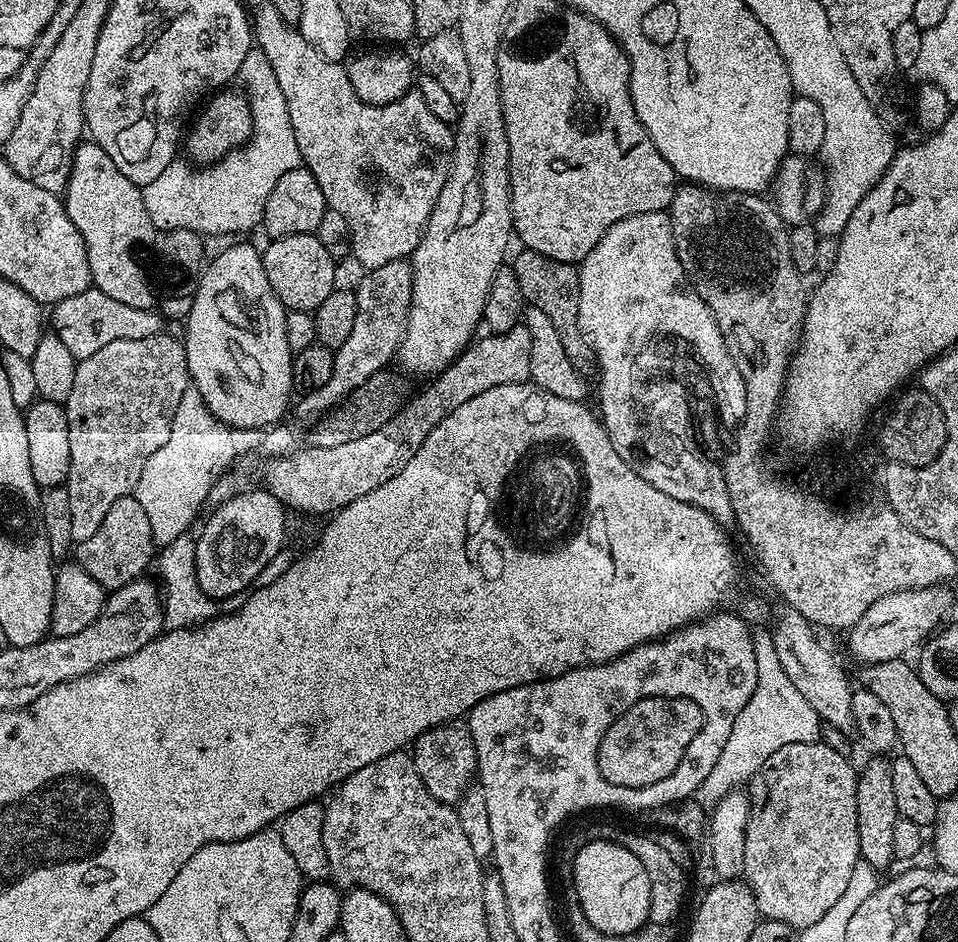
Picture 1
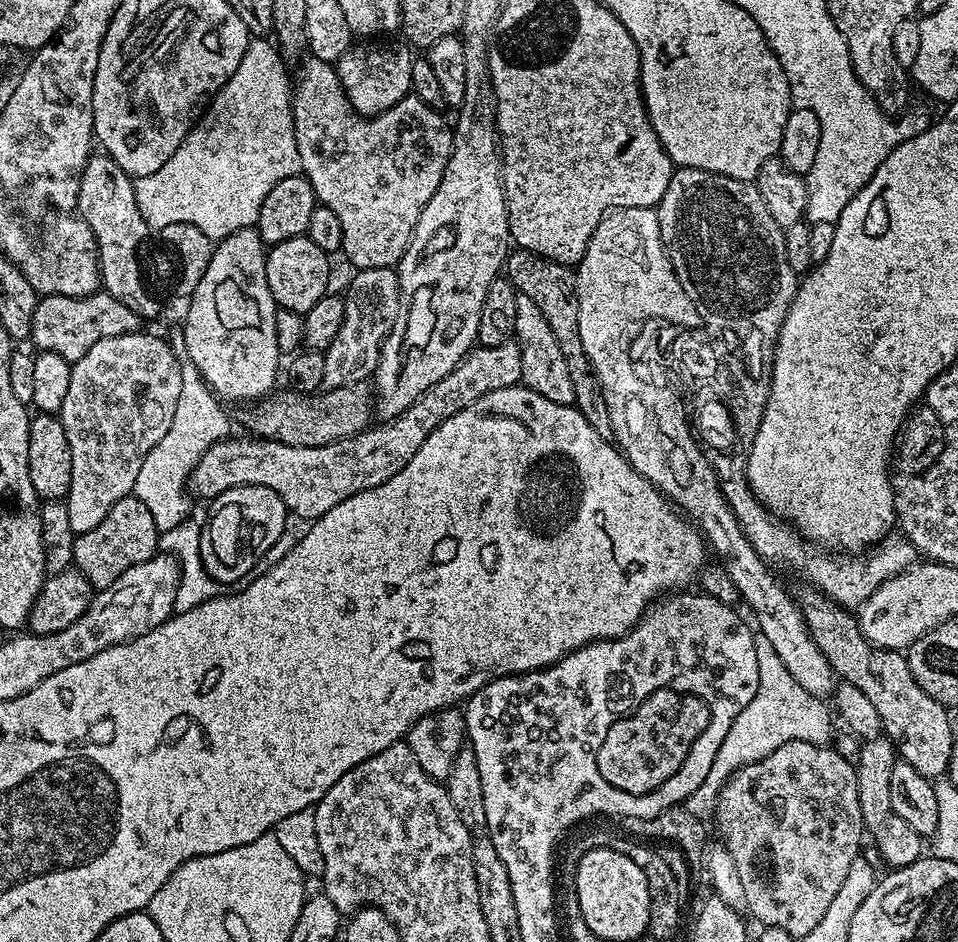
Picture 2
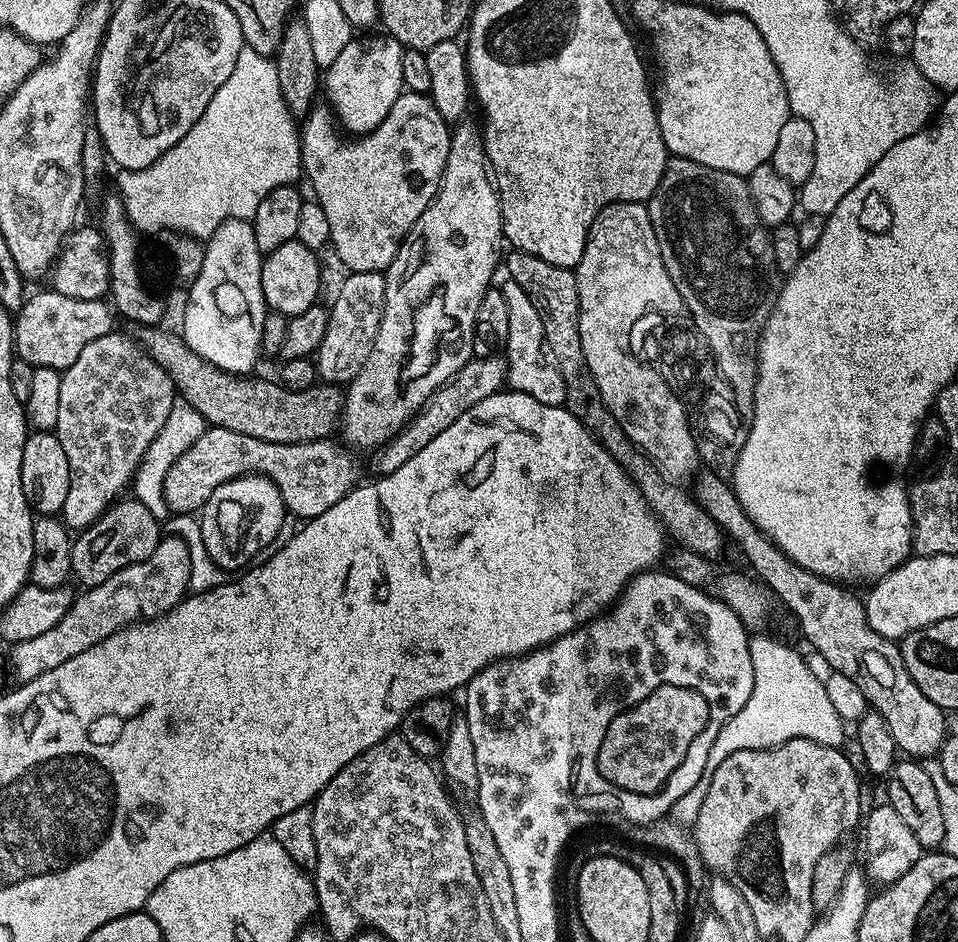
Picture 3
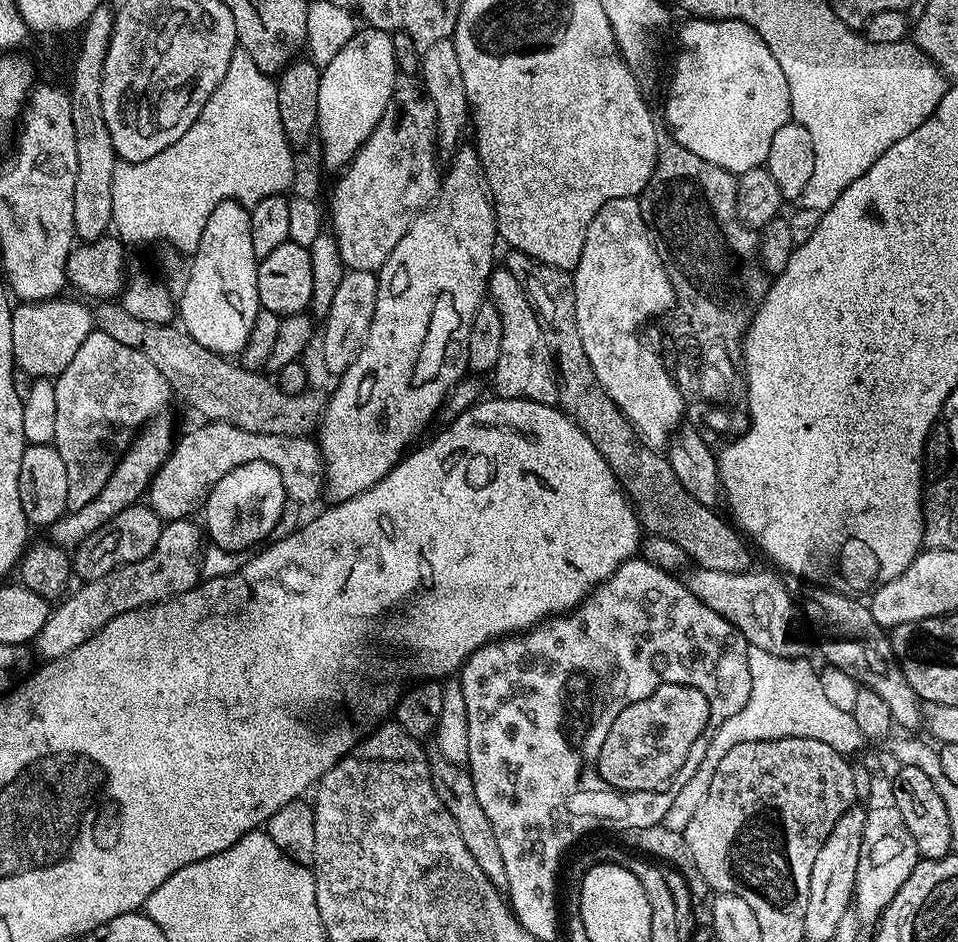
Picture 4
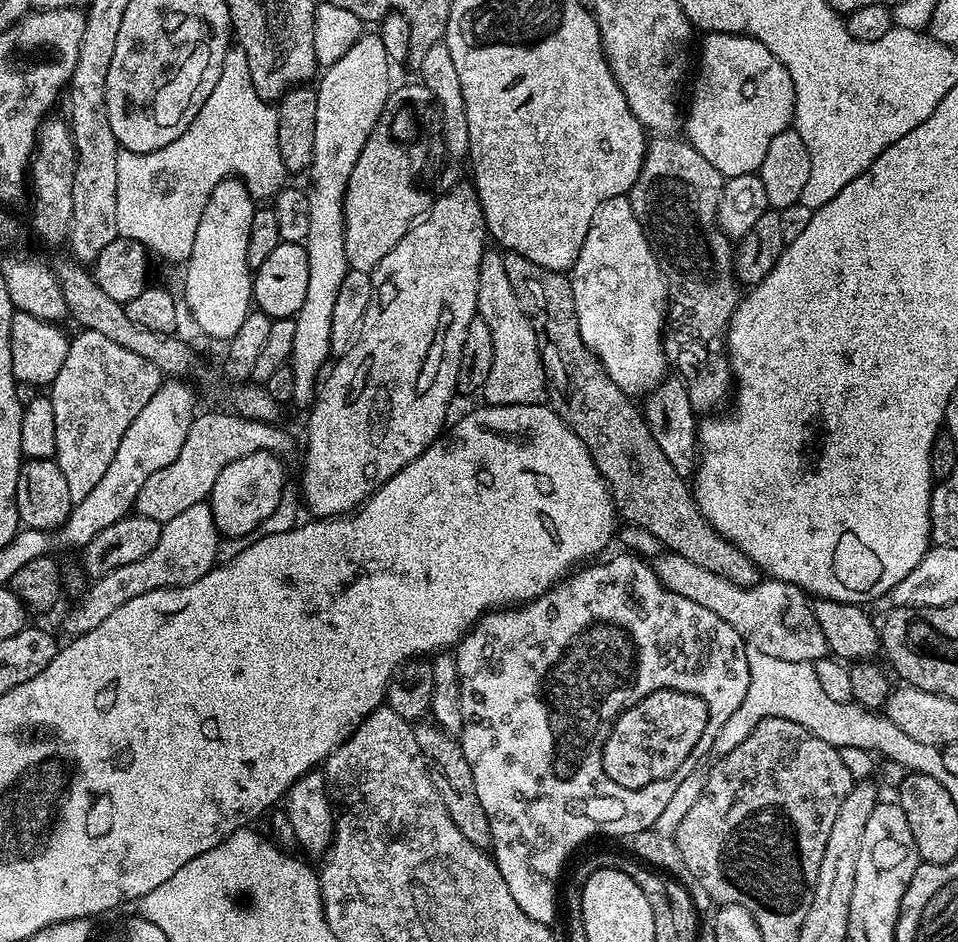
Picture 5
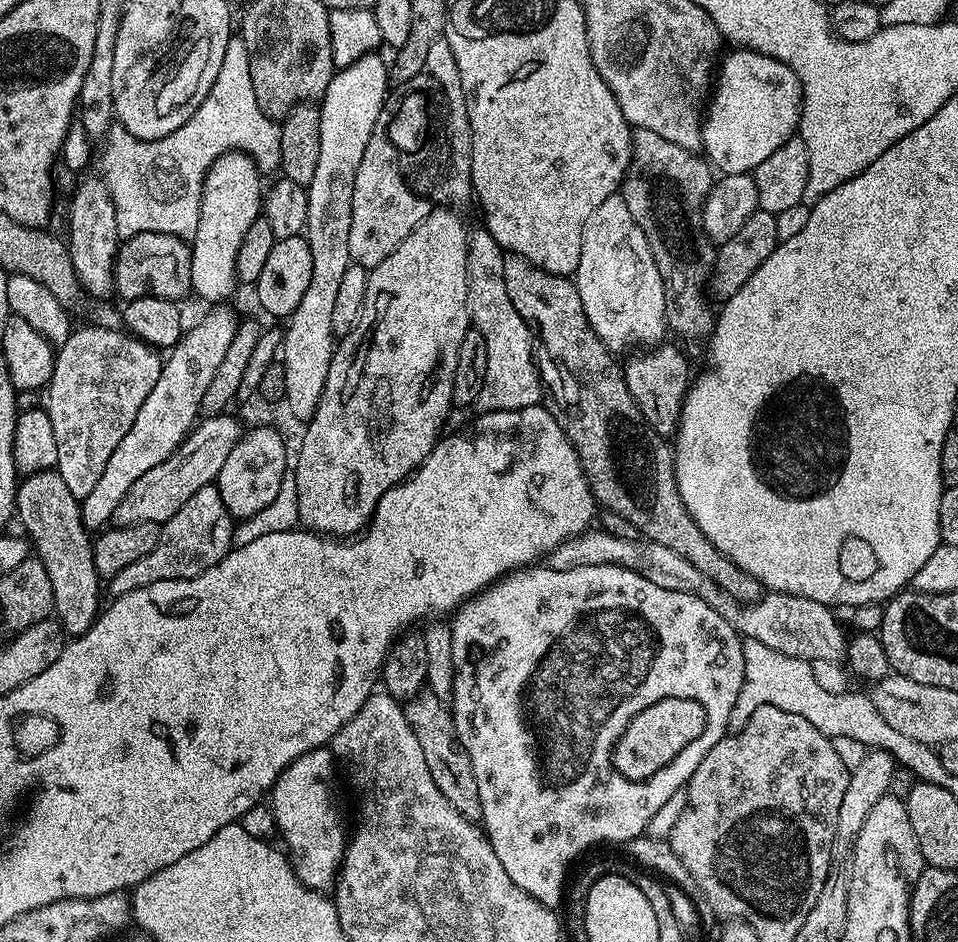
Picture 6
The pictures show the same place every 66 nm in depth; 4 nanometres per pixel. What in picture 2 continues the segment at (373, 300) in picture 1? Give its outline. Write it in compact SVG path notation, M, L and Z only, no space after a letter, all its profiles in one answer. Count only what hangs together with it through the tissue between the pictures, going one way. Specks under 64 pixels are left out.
M395 267L361 268L355 275L356 277L349 282L348 289L343 289L342 292L344 297L342 327L335 335L334 342L330 342L330 346L323 351L322 382L325 389L362 384L375 373L384 340L390 334L390 330L400 313L400 280L396 277Z

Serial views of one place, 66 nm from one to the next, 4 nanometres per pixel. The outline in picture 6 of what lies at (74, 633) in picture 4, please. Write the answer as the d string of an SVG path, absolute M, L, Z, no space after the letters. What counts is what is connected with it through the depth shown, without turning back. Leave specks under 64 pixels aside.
M215 483L202 486L174 518L170 518L160 525L158 546L146 554L146 558L138 558L138 562L130 562L126 570L118 570L118 574L111 577L113 597L126 594L130 590L138 590L150 582L163 580L189 580L214 566L226 553L232 551L232 531L234 518L226 510L220 492Z

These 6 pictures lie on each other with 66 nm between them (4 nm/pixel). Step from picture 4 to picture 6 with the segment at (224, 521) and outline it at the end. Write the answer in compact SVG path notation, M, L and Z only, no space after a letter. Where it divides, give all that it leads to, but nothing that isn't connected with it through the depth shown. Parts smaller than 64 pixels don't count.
M256 428L253 432L245 431L234 450L230 450L214 483L228 513L237 521L244 521L274 501L289 468L290 448L288 452L283 438L272 428Z

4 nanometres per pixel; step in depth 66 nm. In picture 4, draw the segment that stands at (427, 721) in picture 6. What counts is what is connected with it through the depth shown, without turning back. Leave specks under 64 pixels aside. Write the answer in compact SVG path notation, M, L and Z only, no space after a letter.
M439 754L433 755L430 760L432 770L432 781L434 790L438 798L442 798L442 806L450 810L450 818L458 826L458 834L462 834L462 842L466 845L466 850L474 857L474 862L482 866L482 874L490 878L490 882L495 888L507 889L506 865L502 862L502 850L498 846L498 838L494 834L494 826L490 826L490 818L486 818L482 805L478 803L478 794L474 790L472 774L467 767L455 764Z

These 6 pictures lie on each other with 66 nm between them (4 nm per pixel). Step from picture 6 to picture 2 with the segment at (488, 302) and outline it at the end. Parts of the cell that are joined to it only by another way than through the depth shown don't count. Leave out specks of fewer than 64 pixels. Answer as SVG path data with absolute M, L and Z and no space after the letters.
M522 294L517 295L516 298L512 330L522 354L520 379L523 387L542 394L542 398L550 398L550 402L575 405L574 382L570 382L570 370L566 358L558 346L558 338L554 338L554 330L550 330L550 322L546 322L542 310L538 310L535 302Z

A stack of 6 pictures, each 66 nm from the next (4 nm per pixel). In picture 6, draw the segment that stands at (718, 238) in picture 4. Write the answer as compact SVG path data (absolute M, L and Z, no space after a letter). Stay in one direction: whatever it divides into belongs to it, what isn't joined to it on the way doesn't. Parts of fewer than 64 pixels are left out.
M654 130L633 131L632 163L624 178L622 195L626 210L630 210L634 222L646 234L646 242L654 254L654 266L658 266L658 274L662 274L662 282L668 289L668 316L684 338L707 337L714 327L714 308L712 312L708 305L710 296L706 285L716 263L716 248L698 227L704 199L713 183L714 172L707 159L666 142Z

